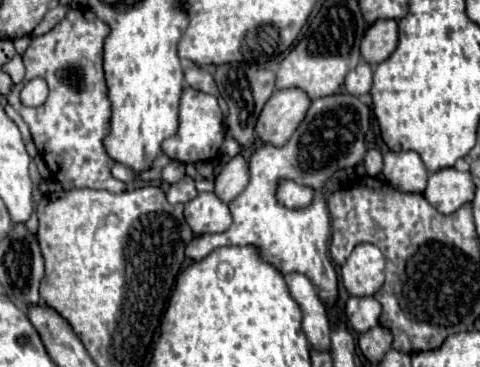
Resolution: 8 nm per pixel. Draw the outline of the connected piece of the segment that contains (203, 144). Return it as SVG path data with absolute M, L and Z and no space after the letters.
M185 88L181 96L181 106L179 106L179 128L177 132L167 138L161 144L161 150L171 158L181 164L191 164L191 162L209 162L219 154L221 142L225 138L223 130L223 116L217 104L217 98L193 88Z

